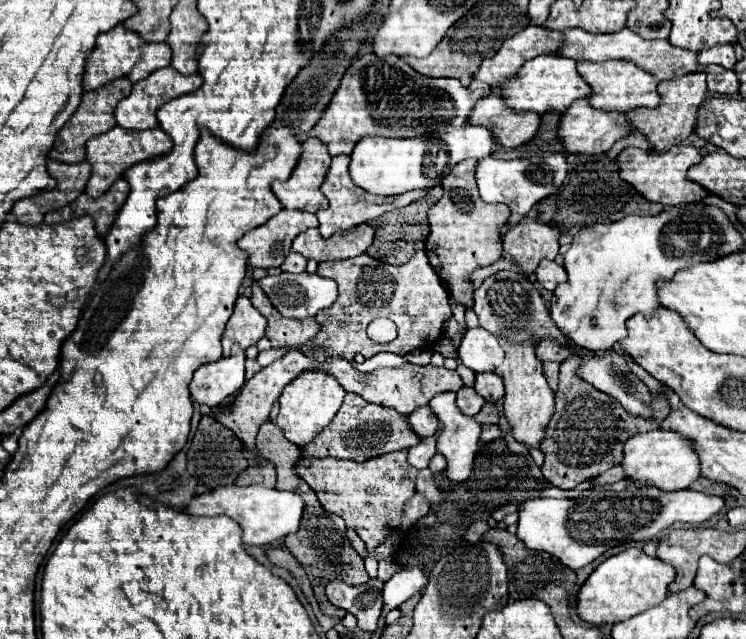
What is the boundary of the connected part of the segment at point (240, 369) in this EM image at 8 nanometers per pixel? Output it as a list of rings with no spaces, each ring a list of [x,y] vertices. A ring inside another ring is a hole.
[[[234,344],[228,358],[220,358],[210,364],[202,364],[190,382],[190,394],[198,404],[210,408],[218,406],[224,398],[238,392],[244,384],[244,350]]]

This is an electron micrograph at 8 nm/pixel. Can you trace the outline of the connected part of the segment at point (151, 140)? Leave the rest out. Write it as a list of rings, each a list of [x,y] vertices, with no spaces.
[[[114,126],[106,134],[94,136],[94,140],[86,142],[86,162],[92,166],[92,176],[90,176],[84,192],[92,198],[98,198],[102,192],[106,192],[106,188],[110,188],[110,184],[114,180],[118,180],[122,176],[122,172],[126,168],[140,162],[142,158],[154,158],[154,156],[166,154],[170,148],[172,148],[172,140],[160,128],[136,132],[136,130],[126,130],[126,128]]]

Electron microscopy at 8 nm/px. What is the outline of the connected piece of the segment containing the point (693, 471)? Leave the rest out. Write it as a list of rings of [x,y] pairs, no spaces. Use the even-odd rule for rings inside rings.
[[[664,428],[630,436],[624,448],[622,466],[628,478],[636,480],[638,484],[658,486],[662,490],[688,488],[700,476],[700,458],[694,448],[694,442],[674,430],[664,430]]]

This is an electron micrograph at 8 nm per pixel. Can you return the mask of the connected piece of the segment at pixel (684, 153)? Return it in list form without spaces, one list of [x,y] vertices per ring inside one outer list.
[[[672,146],[666,152],[654,152],[654,150],[640,150],[640,148],[624,148],[618,154],[620,174],[626,182],[630,182],[638,192],[650,200],[660,202],[664,206],[678,206],[686,202],[700,202],[702,198],[710,196],[706,188],[702,188],[696,182],[690,182],[686,178],[686,172],[690,166],[698,164],[702,160],[702,154],[694,146]]]

